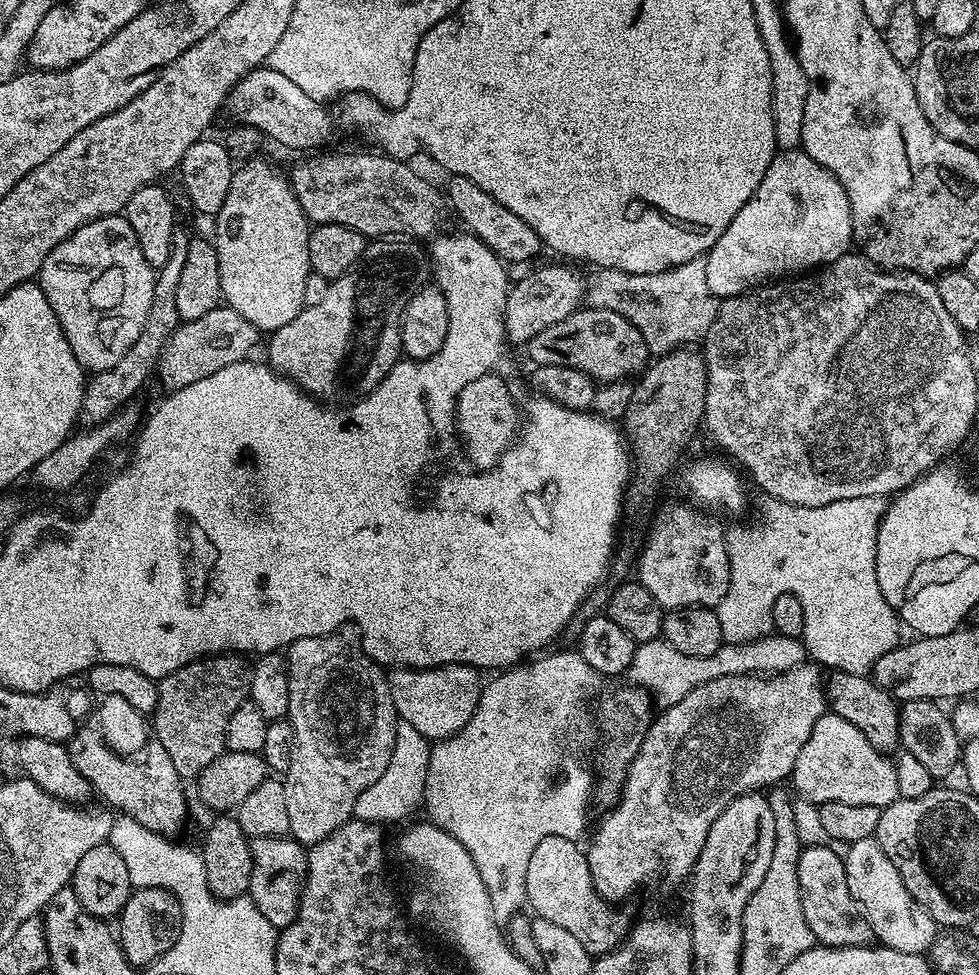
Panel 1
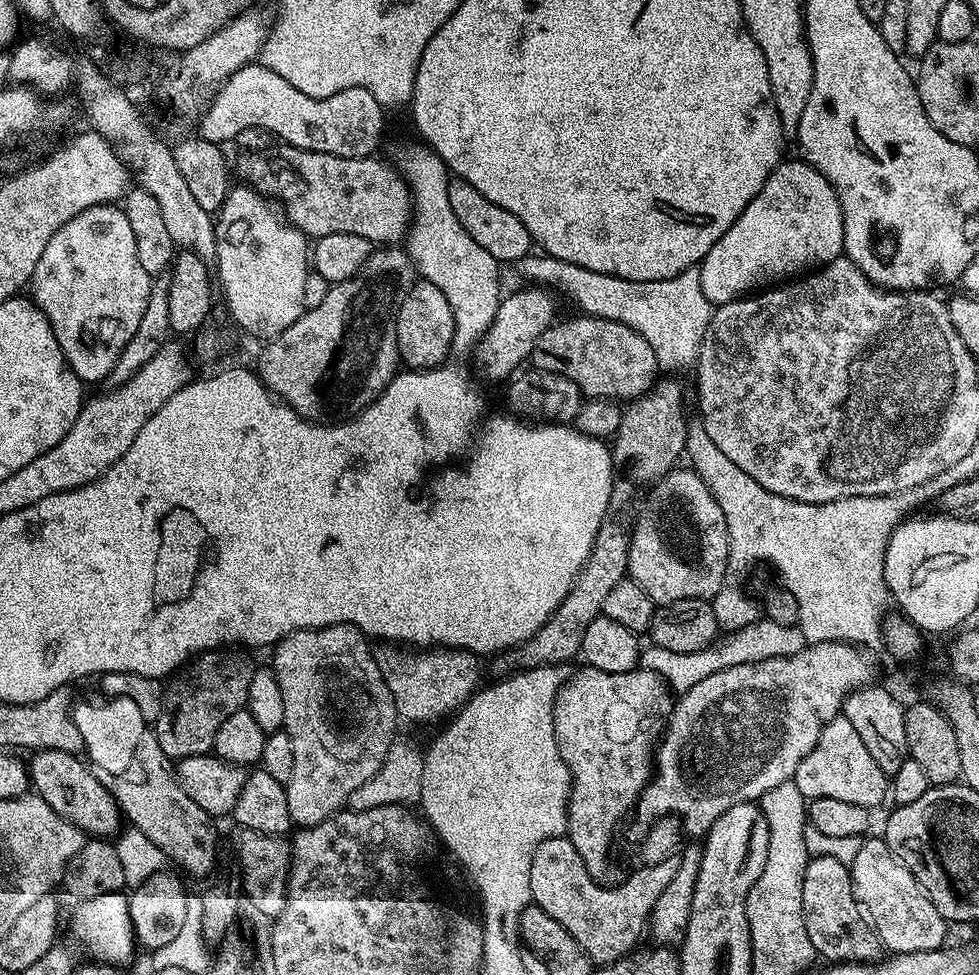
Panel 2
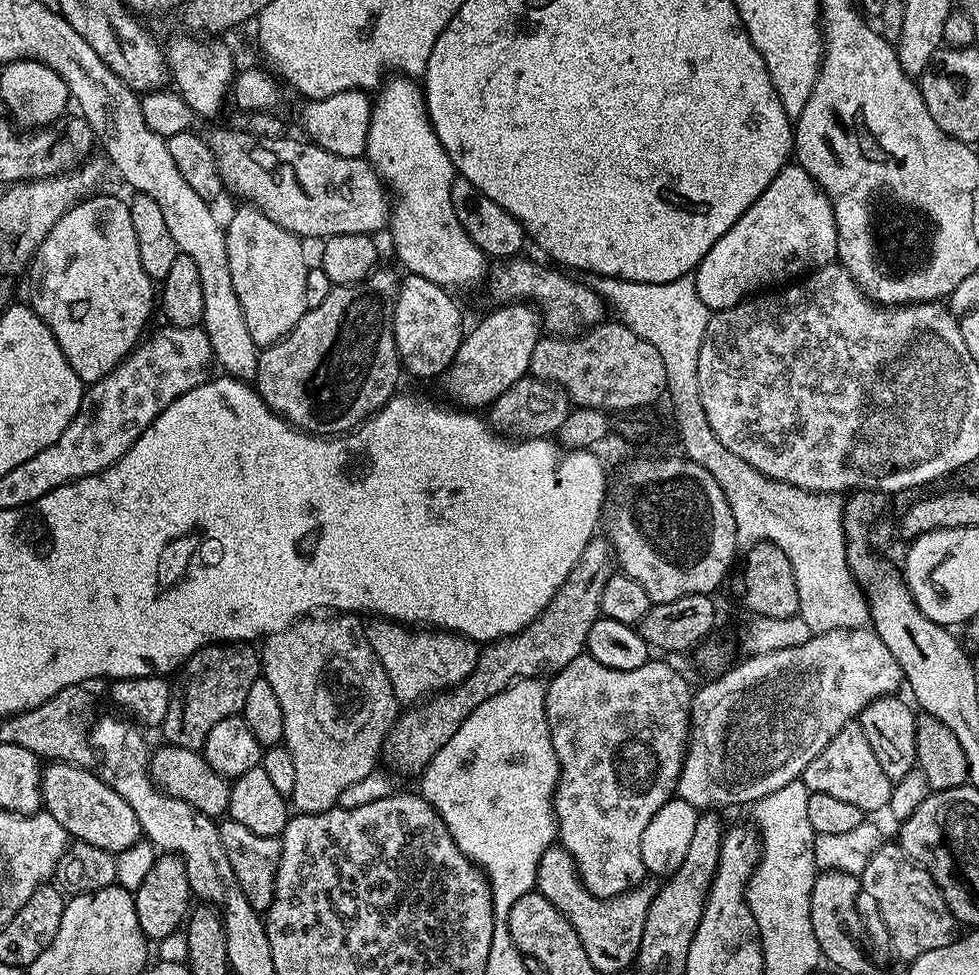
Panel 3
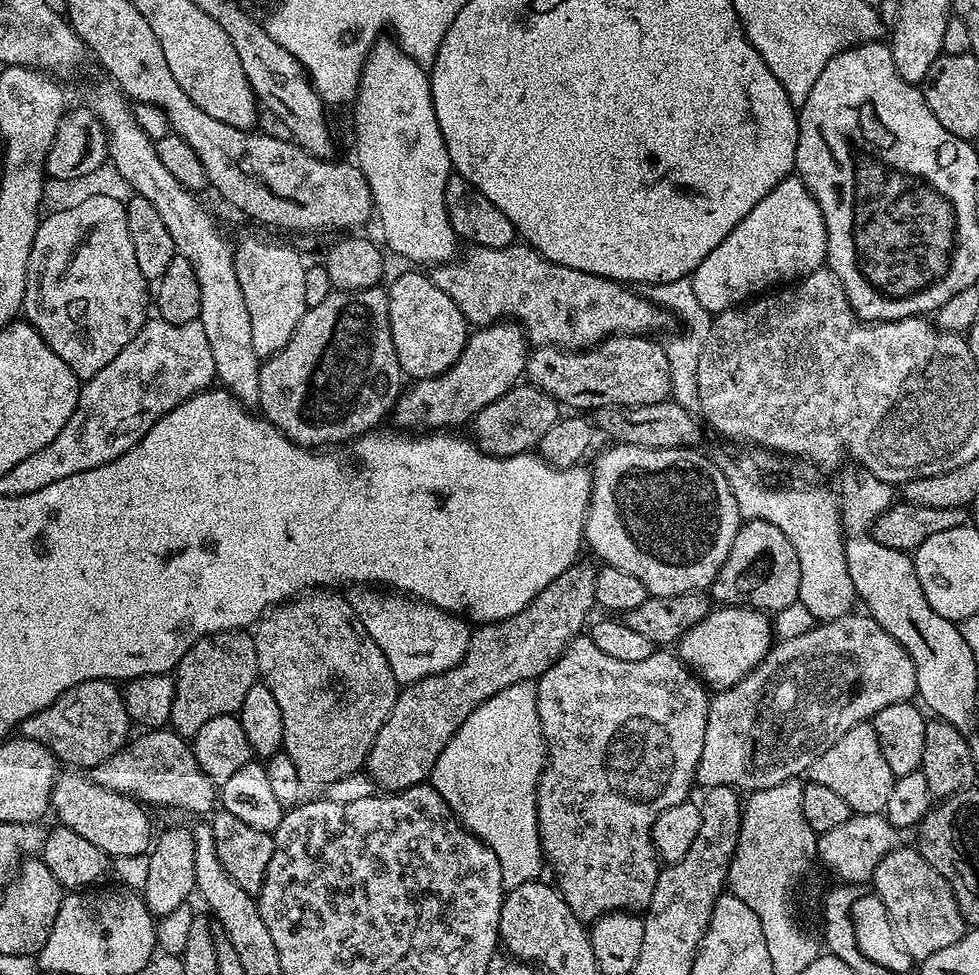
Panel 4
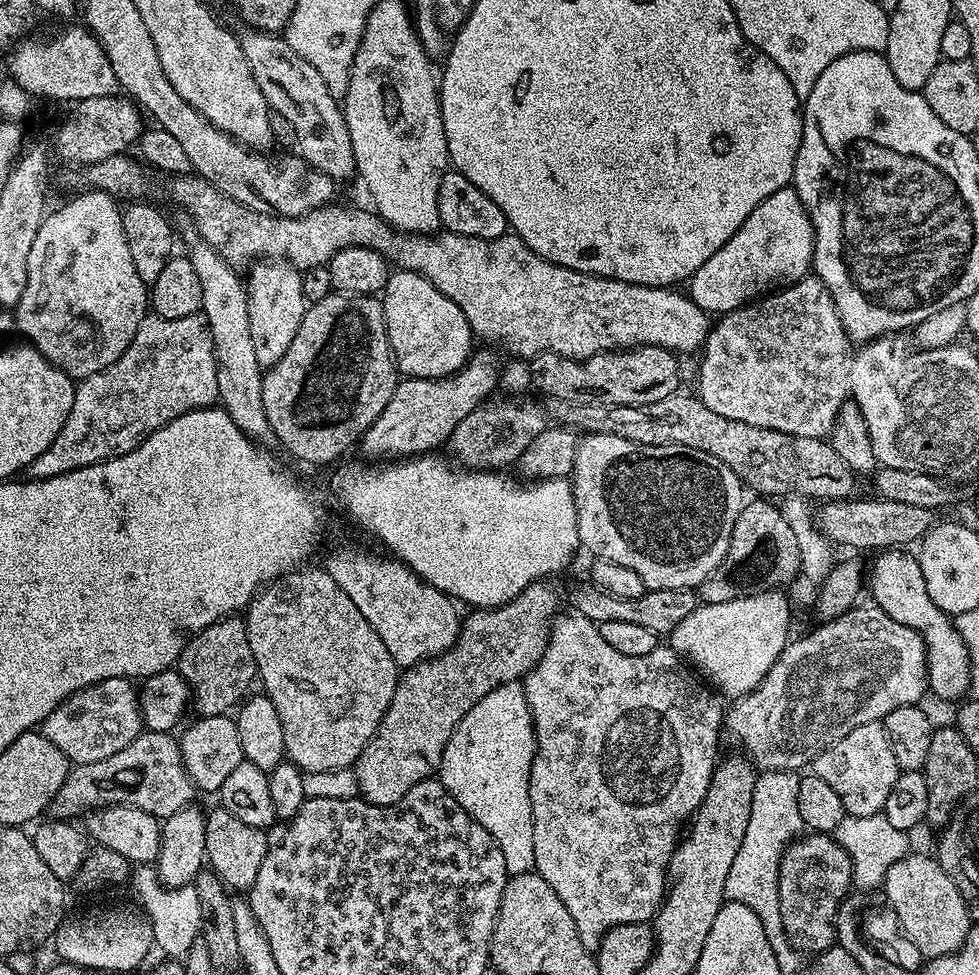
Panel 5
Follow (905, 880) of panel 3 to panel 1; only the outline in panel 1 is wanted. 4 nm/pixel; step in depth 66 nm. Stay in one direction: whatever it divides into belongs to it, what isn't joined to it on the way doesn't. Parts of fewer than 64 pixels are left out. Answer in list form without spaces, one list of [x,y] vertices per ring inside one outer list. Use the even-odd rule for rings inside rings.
[[[874,838],[847,845],[843,855],[846,886],[860,905],[866,922],[870,922],[873,937],[883,947],[902,950],[902,954],[915,956],[927,953],[938,937],[938,925],[923,906],[906,890],[898,874],[898,866],[886,858],[886,850]]]

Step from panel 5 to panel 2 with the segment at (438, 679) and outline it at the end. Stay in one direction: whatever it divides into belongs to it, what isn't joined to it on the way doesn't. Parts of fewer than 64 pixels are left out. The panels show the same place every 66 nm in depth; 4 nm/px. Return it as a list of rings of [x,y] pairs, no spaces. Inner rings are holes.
[[[615,514],[605,516],[604,524],[596,535],[596,541],[592,543],[592,555],[576,575],[571,594],[561,602],[556,613],[538,629],[527,644],[503,653],[502,660],[508,664],[516,664],[512,666],[564,666],[567,665],[567,660],[577,659],[580,656],[582,638],[590,622],[594,622],[594,618],[598,618],[604,611],[606,594],[610,594],[610,590],[614,590],[614,586],[618,586],[618,582],[622,582],[628,576],[631,541],[629,525],[624,525]]]

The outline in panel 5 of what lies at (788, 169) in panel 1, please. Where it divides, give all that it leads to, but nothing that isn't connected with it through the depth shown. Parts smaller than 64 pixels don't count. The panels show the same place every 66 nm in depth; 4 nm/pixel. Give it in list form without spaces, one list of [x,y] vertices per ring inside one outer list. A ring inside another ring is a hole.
[[[789,186],[770,194],[770,198],[762,201],[754,210],[754,214],[750,214],[746,222],[742,222],[734,238],[730,238],[730,242],[726,242],[722,250],[710,254],[710,258],[706,258],[702,266],[698,266],[698,270],[687,285],[686,292],[703,312],[709,314],[733,312],[735,308],[743,308],[781,288],[788,288],[791,284],[803,280],[812,272],[813,254],[814,230],[808,211],[806,206],[802,206],[802,198],[798,198],[795,187]]]

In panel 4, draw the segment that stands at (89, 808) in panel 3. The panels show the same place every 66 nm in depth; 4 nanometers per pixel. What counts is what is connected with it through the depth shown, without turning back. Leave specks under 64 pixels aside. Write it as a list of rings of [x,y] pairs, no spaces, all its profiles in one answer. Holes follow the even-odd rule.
[[[68,770],[65,774],[57,775],[52,791],[51,811],[63,827],[74,830],[81,838],[88,839],[93,846],[98,846],[109,858],[117,856],[143,856],[153,847],[154,831],[152,832],[152,820],[147,816],[145,805],[133,796],[123,796],[114,790],[106,790],[104,786],[98,786],[92,780],[91,775],[80,770]]]

